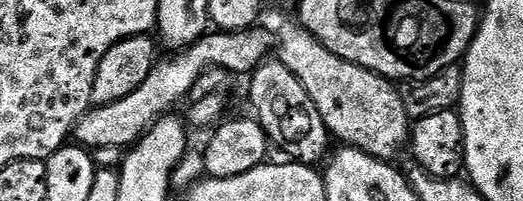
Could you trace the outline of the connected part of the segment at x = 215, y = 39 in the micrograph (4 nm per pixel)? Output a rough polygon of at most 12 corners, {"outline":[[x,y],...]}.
{"outline":[[267,30],[208,33],[176,50],[121,101],[92,106],[78,146],[127,149],[209,71],[250,76]]}

